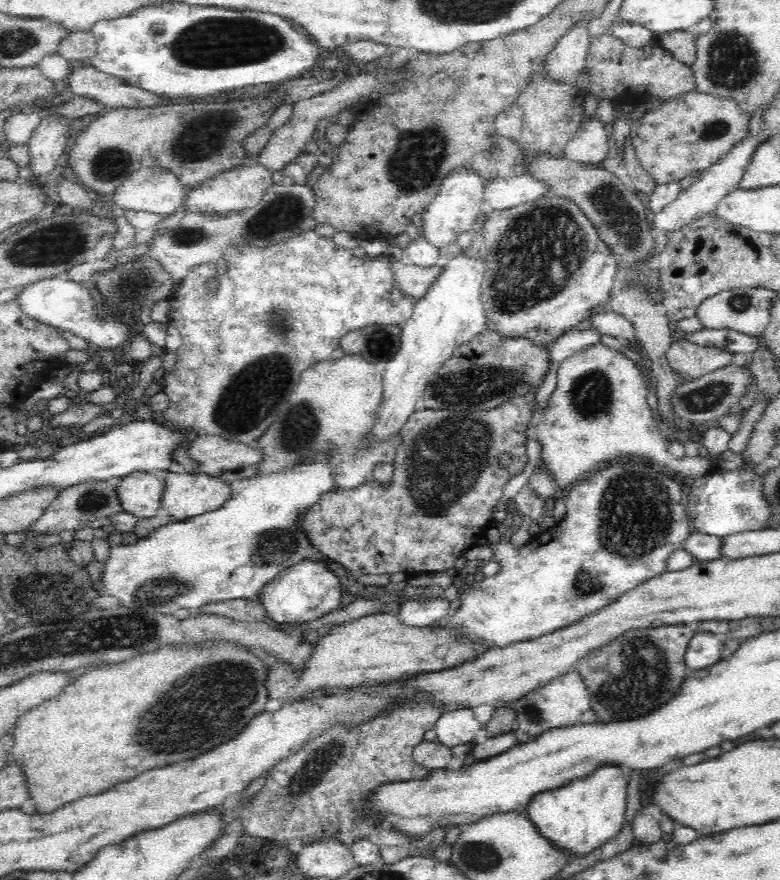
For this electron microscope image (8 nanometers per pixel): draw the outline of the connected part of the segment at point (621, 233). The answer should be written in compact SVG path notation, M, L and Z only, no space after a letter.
M538 159L531 164L529 174L552 187L558 198L570 199L586 215L598 232L601 242L616 262L614 280L616 288L627 288L643 296L656 308L662 308L663 277L659 269L654 239L656 232L646 218L646 210L634 191L628 190L615 176L598 164L579 163L570 159Z

